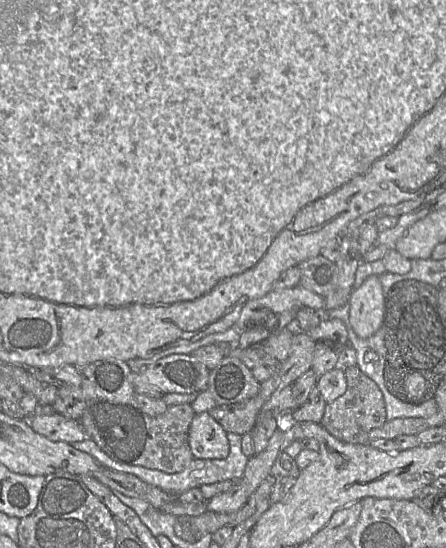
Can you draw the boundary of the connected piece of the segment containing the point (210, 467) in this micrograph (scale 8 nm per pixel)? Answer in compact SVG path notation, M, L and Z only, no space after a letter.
M228 433L228 440L230 444L230 452L225 459L195 459L191 464L183 471L179 473L165 473L160 470L150 469L143 466L132 466L125 463L118 463L117 461L110 458L104 451L102 451L97 444L86 437L81 442L70 443L75 449L86 452L93 456L101 466L107 467L114 471L133 474L144 482L156 486L163 491L171 494L178 495L191 488L199 488L205 484L216 483L224 480L241 480L244 475L246 465L249 458L242 452L242 435L235 433Z

